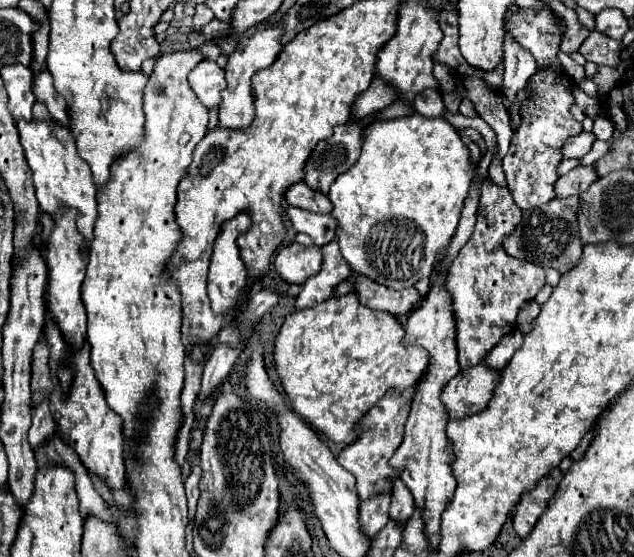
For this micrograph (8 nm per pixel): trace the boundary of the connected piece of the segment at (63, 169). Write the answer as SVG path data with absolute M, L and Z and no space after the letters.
M19 122L19 136L21 136L21 146L25 148L25 158L27 164L33 172L33 184L37 188L37 200L41 210L47 214L61 212L65 208L77 210L77 230L83 236L83 248L81 254L89 256L91 242L93 242L93 230L95 230L95 220L97 220L97 192L91 182L91 170L85 160L79 158L75 150L75 140L71 136L71 130L65 126L53 126L47 122Z

